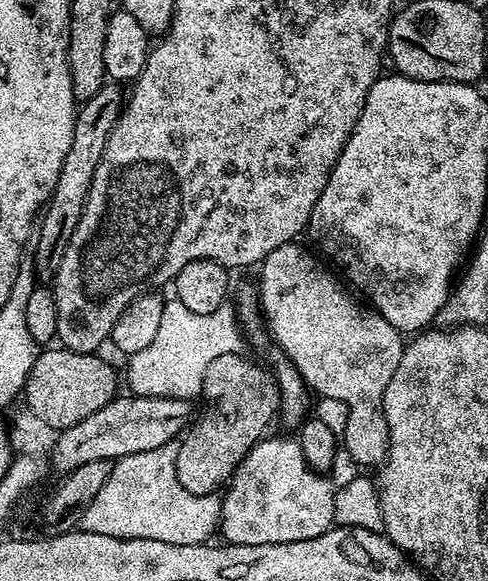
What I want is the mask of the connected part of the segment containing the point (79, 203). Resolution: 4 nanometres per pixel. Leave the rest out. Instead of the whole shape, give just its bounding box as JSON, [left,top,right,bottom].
[34,83,126,282]

